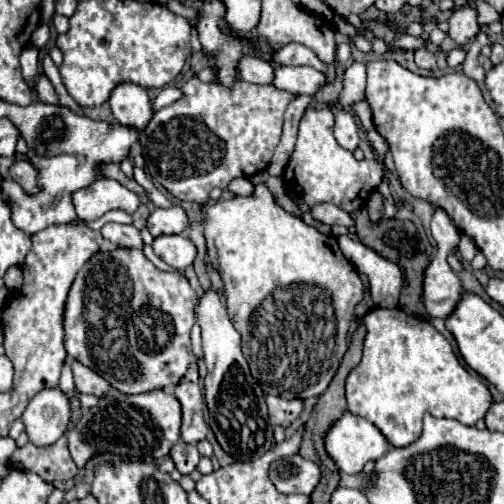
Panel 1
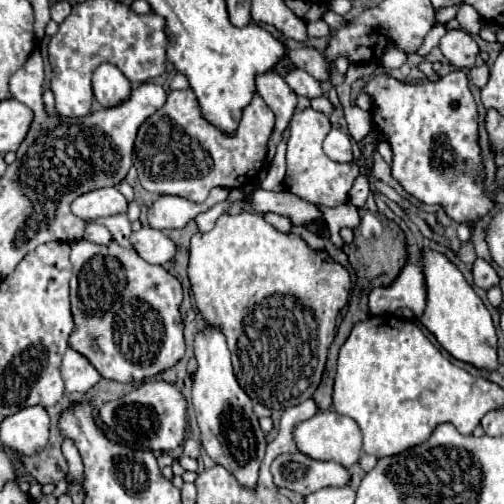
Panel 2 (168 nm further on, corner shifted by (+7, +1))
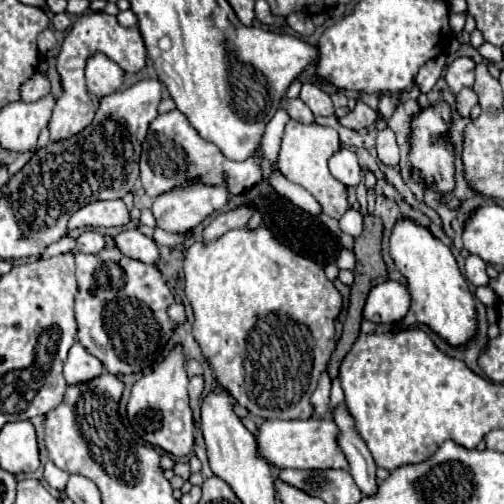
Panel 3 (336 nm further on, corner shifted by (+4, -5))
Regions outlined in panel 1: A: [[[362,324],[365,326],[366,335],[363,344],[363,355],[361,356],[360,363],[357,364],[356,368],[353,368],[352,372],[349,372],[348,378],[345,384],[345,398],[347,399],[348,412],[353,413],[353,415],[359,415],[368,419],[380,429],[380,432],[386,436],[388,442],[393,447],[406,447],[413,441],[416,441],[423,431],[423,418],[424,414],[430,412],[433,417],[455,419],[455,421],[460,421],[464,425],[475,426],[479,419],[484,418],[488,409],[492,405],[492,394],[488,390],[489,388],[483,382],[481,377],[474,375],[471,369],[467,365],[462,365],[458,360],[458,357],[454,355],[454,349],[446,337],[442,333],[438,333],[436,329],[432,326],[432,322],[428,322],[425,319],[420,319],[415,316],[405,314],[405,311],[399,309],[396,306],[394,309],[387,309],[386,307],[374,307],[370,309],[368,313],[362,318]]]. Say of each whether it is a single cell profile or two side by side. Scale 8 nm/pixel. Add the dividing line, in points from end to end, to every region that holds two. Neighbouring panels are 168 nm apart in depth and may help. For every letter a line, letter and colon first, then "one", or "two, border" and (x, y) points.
A: one

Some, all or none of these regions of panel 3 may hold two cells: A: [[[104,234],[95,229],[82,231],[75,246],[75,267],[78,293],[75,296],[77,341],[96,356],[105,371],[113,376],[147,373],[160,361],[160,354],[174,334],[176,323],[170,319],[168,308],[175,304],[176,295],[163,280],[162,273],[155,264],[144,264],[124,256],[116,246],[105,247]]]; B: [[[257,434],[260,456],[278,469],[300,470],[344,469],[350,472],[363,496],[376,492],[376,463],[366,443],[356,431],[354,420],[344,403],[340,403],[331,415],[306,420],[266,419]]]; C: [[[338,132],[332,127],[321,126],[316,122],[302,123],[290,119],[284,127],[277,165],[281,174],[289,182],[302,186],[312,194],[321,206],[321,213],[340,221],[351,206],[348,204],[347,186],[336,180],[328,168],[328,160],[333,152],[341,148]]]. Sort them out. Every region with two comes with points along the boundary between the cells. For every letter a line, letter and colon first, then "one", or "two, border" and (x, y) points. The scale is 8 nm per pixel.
A: two, border (105, 247), (95, 253), (75, 253)
B: two, border (331, 414), (339, 429), (337, 442), (347, 459), (349, 470)
C: one

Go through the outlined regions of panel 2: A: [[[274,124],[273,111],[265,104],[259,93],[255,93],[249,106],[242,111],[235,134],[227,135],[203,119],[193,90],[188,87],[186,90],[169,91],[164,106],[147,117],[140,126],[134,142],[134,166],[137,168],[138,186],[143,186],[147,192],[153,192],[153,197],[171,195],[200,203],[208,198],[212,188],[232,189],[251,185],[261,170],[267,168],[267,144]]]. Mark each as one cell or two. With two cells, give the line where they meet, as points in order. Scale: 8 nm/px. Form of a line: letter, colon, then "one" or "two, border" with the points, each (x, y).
A: one

